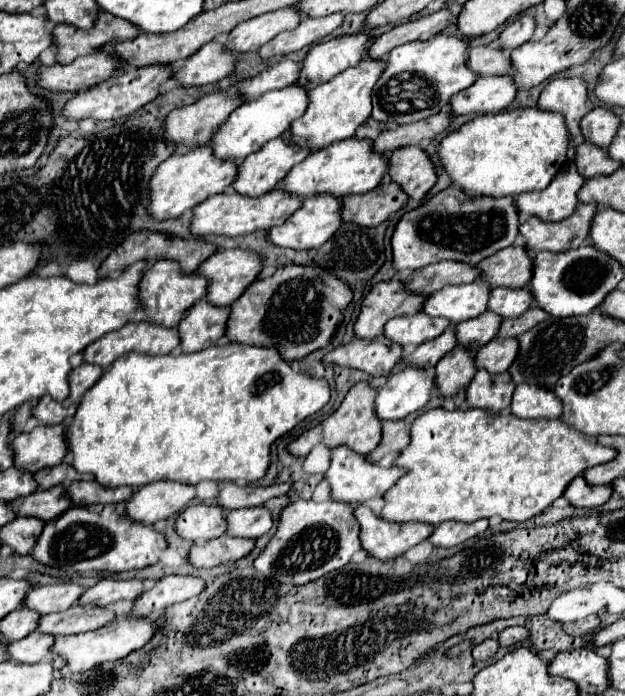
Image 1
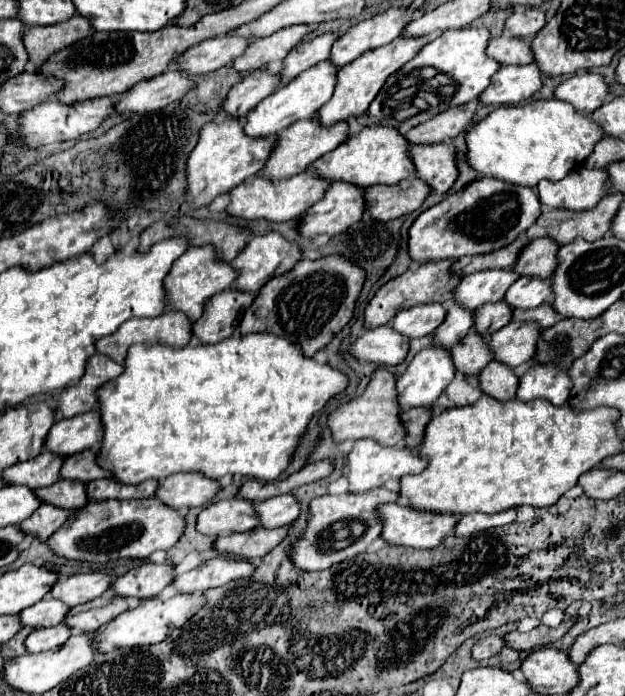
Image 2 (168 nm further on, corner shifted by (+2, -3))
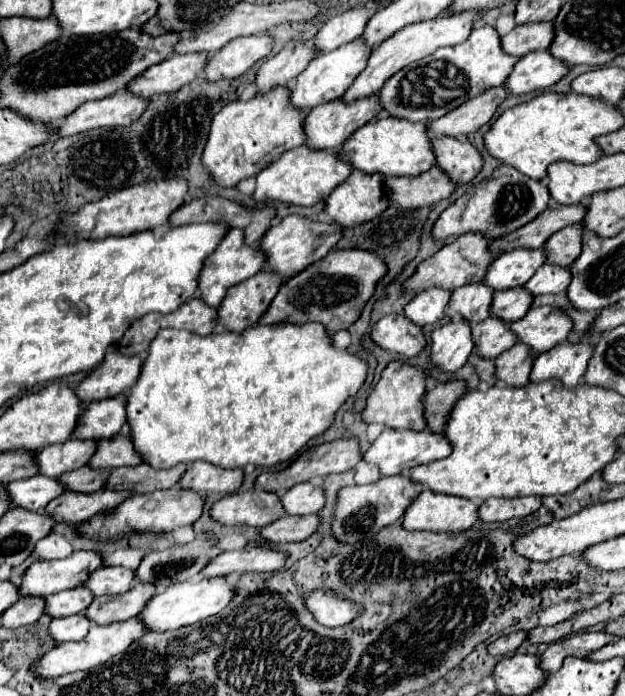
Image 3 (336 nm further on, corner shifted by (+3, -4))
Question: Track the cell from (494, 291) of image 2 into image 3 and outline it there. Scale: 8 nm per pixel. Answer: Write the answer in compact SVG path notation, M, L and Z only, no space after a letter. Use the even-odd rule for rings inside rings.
M543 250L505 252L489 264L483 284L491 290L511 290L523 286L543 262Z

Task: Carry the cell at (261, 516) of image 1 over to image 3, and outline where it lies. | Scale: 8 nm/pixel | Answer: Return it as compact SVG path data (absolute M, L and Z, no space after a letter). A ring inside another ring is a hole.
M311 482L305 484L295 484L289 488L281 498L283 510L287 516L305 516L305 514L317 514L323 504L325 496L319 486L313 486Z

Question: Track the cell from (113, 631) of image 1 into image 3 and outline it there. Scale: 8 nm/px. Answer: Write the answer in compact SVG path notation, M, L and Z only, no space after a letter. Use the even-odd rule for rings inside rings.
M197 578L193 582L181 582L161 590L147 602L147 606L141 610L137 618L149 632L177 630L221 612L231 598L233 598L233 588L225 582L225 578Z

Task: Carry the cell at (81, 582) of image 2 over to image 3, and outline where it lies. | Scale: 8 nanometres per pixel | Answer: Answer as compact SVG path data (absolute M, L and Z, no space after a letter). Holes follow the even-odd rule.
M103 566L89 574L89 578L81 584L81 588L87 588L93 596L103 594L123 594L127 592L135 582L135 572L127 570L123 566Z

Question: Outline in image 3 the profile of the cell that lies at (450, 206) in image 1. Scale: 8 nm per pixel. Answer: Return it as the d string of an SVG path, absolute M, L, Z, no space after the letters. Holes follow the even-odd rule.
M503 166L503 174L487 178L477 184L475 192L465 200L465 206L461 210L461 200L453 206L449 206L433 224L431 238L433 240L447 240L447 238L459 238L461 234L473 232L483 234L487 240L503 238L521 226L535 220L549 202L549 190L543 182L529 180L527 176L521 176L521 172L513 172L513 168Z

